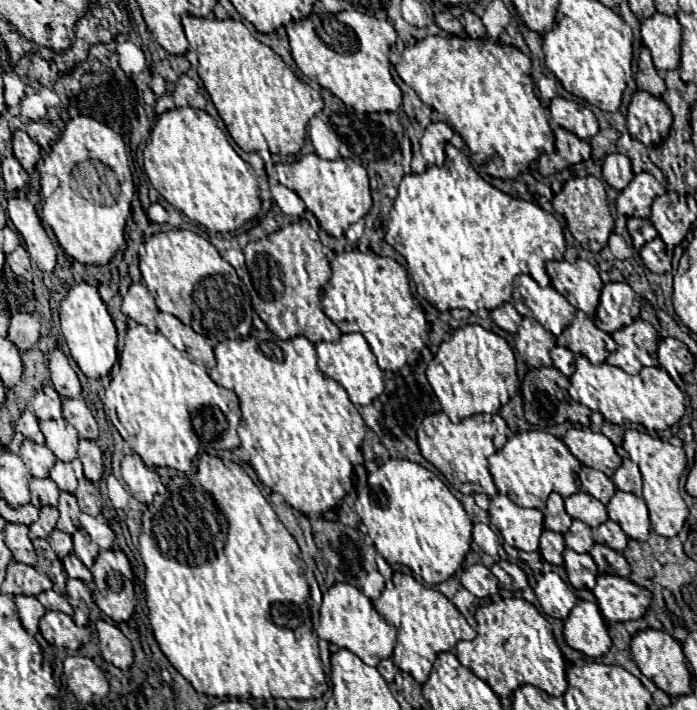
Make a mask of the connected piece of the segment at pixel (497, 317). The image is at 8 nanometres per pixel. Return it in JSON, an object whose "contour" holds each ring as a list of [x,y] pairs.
{"contour":[[[505,303],[503,307],[493,309],[493,311],[491,311],[491,317],[493,317],[493,321],[495,321],[501,329],[505,329],[505,331],[509,331],[509,333],[515,333],[515,331],[517,331],[517,323],[523,319],[523,317],[513,309],[511,303]]]}

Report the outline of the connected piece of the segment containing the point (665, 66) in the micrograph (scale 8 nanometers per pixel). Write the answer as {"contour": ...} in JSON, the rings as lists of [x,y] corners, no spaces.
{"contour":[[[655,13],[641,23],[641,39],[649,47],[657,69],[669,71],[679,67],[681,59],[681,33],[677,17]]]}

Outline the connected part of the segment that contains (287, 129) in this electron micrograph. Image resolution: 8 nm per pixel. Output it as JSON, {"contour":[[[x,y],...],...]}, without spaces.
{"contour":[[[183,15],[181,23],[185,27],[185,35],[193,49],[199,55],[199,67],[197,73],[209,91],[221,119],[225,121],[231,137],[243,151],[263,151],[269,149],[271,153],[279,155],[295,155],[301,151],[307,135],[307,123],[313,115],[317,115],[323,109],[323,99],[319,91],[315,91],[311,85],[303,83],[293,75],[293,71],[283,63],[283,59],[267,45],[263,45],[259,39],[251,35],[251,31],[235,19],[211,19],[211,17],[193,17]]]}

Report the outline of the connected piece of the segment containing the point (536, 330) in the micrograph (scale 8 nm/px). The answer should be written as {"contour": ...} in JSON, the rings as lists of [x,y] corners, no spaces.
{"contour":[[[525,317],[515,335],[515,347],[529,367],[549,367],[549,351],[555,347],[555,337],[545,331],[535,319]]]}

